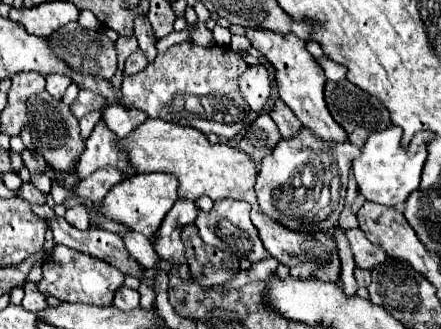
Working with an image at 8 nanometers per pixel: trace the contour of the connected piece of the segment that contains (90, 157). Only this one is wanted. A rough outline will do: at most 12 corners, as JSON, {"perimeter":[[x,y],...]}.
{"perimeter":[[100,119],[76,167],[78,177],[114,165],[134,169],[116,149],[116,133]]}

